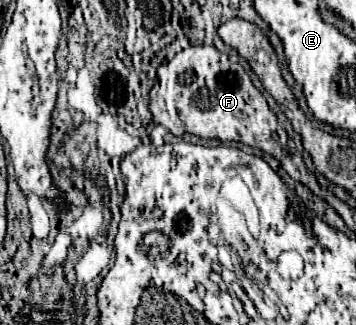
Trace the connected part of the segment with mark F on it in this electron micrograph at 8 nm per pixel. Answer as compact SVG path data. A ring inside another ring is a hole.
M192 45L158 69L158 81L150 91L150 111L154 121L172 135L192 133L202 139L234 141L262 149L264 153L274 155L292 177L294 165L304 165L300 153L290 153L286 149L286 131L280 127L278 117L268 107L264 95L252 85L244 67L234 63L228 53L220 53L214 45ZM200 81L208 89L204 107L200 107Z

